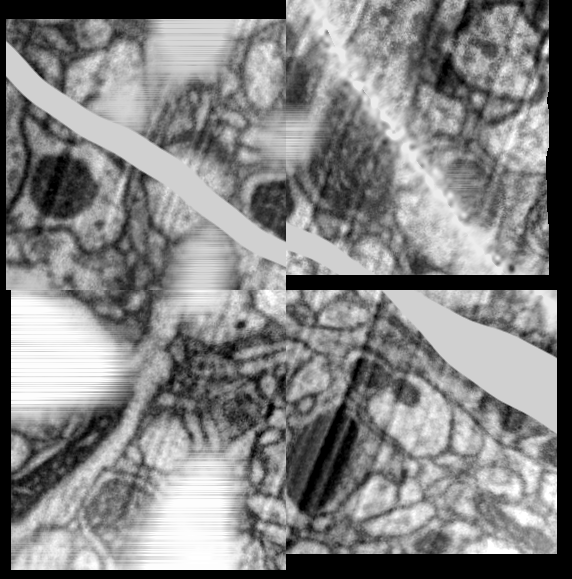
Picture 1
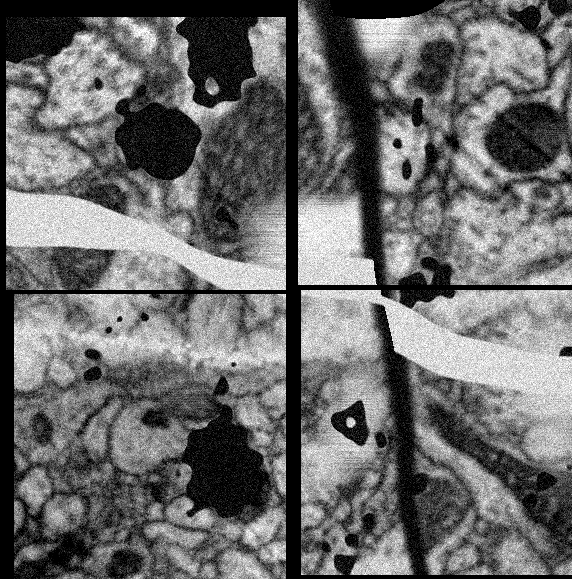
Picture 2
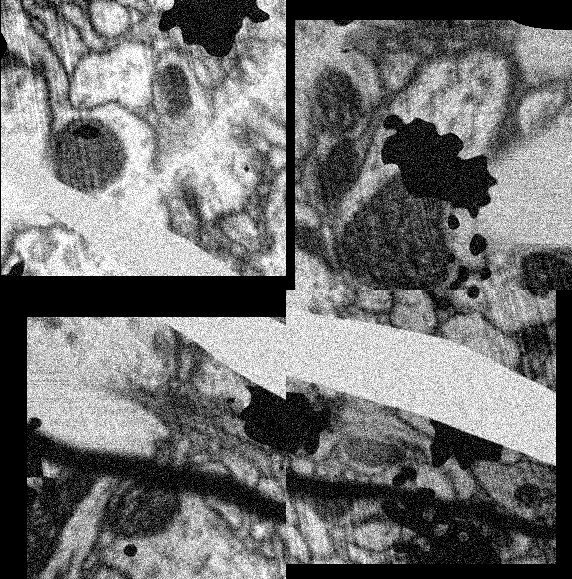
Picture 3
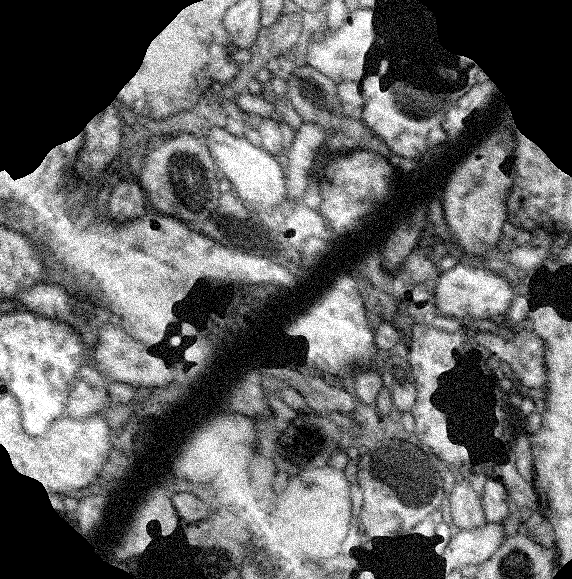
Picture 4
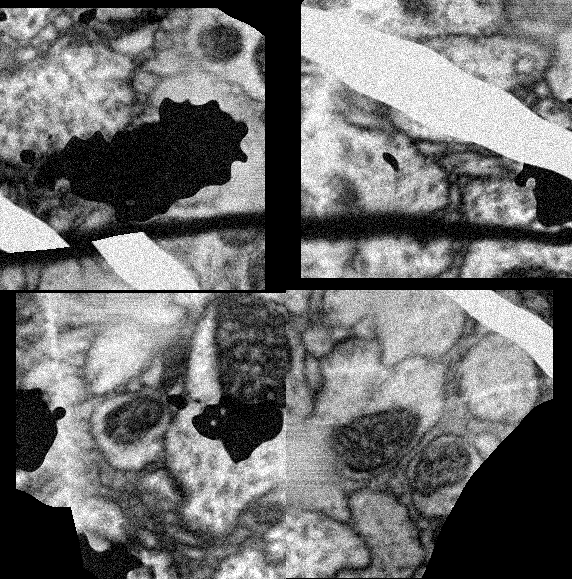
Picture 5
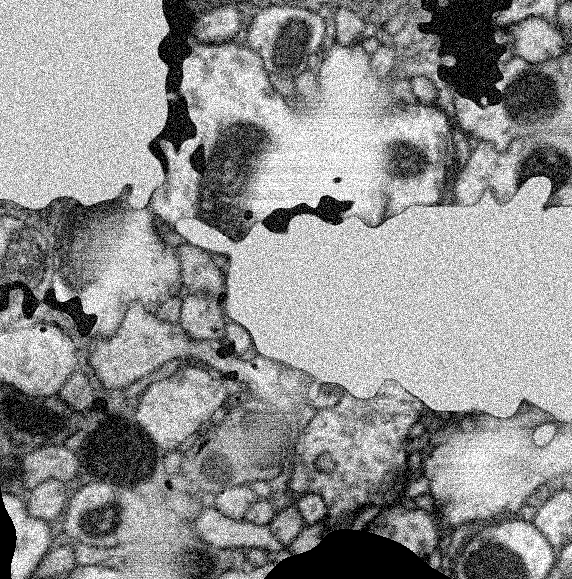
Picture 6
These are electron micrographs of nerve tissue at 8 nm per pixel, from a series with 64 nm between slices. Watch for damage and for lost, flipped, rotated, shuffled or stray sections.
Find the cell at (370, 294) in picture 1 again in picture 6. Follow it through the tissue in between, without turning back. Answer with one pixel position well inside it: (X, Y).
(200, 318)

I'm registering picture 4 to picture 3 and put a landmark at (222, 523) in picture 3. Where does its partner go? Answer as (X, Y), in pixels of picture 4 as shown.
(541, 369)

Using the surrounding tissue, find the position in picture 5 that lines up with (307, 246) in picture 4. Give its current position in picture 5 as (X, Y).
(172, 311)

